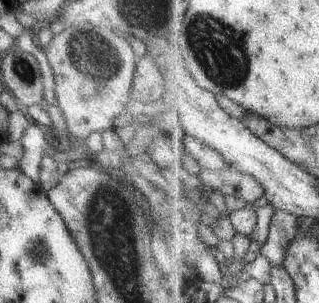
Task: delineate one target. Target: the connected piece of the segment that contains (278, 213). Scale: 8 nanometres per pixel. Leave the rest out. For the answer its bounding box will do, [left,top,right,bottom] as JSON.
[260,210,300,267]

